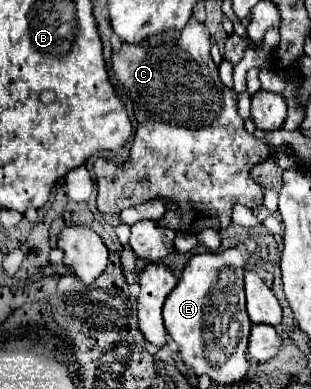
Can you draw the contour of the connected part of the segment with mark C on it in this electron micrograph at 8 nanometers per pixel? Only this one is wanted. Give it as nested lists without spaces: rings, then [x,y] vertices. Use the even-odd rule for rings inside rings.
[[[192,17],[184,29],[164,31],[162,35],[144,39],[136,45],[124,43],[112,55],[112,71],[134,103],[134,117],[138,125],[124,163],[94,163],[100,213],[120,213],[126,207],[140,205],[162,195],[176,203],[176,207],[170,207],[168,215],[158,223],[178,233],[196,235],[204,227],[226,229],[232,223],[230,213],[234,203],[242,203],[246,207],[262,205],[264,191],[252,181],[250,169],[268,157],[268,147],[254,135],[246,133],[244,121],[236,111],[238,95],[234,89],[222,85],[218,67],[210,57],[210,47],[212,39],[208,29]]]

